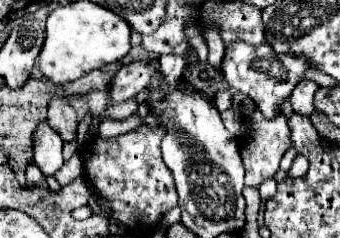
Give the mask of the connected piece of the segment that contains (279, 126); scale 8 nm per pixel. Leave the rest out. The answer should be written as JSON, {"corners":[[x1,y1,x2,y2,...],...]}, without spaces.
{"corners":[[257,108,251,116,243,116,243,124,245,124,245,134,239,138,239,142,241,142,241,158,245,164,245,186,259,188,263,180,275,176,283,154,289,148,293,148,291,132,287,126,287,118,283,114,275,118,265,118]]}

